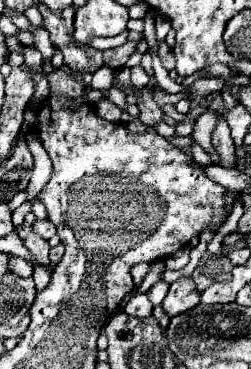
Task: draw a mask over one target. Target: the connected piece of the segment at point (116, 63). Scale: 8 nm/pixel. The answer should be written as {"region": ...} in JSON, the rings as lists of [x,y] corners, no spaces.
{"region":[[[124,42],[122,46],[118,48],[110,48],[110,50],[104,50],[104,64],[110,66],[110,68],[122,68],[126,66],[130,54],[136,50],[136,44],[134,42]]]}

